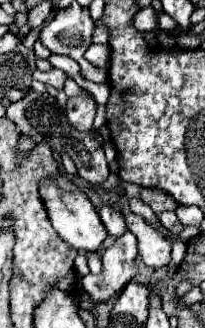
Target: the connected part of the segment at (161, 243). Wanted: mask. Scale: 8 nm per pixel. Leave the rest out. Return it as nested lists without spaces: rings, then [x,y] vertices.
[[[128,214],[126,216],[126,226],[138,238],[138,252],[140,252],[146,266],[162,268],[162,266],[170,264],[170,260],[172,260],[172,254],[170,254],[172,244],[162,236],[162,232],[152,228],[138,214]]]

